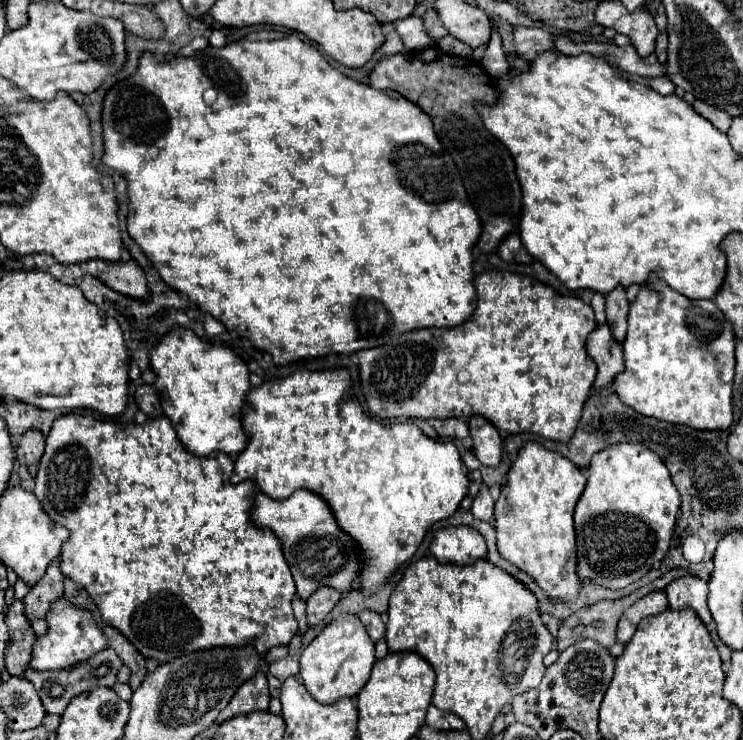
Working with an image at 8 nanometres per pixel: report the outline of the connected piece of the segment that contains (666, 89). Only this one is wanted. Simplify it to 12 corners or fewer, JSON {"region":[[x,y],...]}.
{"region":[[666,76],[654,78],[650,88],[660,94],[672,94],[674,82]]}

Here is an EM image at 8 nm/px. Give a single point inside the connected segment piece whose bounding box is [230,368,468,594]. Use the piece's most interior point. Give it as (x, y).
(386, 485)

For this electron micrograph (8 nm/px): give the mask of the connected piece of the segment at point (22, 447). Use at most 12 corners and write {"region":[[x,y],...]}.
{"region":[[24,432],[18,438],[20,464],[38,464],[44,452],[44,434]]}

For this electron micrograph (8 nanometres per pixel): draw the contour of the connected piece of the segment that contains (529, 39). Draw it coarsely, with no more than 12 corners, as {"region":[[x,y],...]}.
{"region":[[512,26],[514,50],[524,60],[554,50],[546,28]]}

